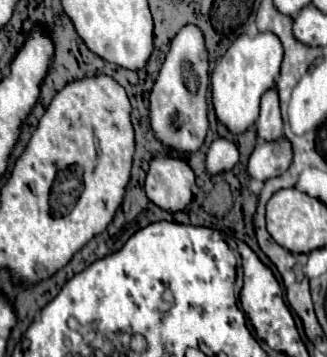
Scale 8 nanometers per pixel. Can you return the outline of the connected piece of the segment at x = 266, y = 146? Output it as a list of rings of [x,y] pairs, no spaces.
[[[286,137],[278,141],[258,141],[248,161],[248,173],[252,179],[266,181],[282,175],[290,167],[292,157],[292,143]]]

